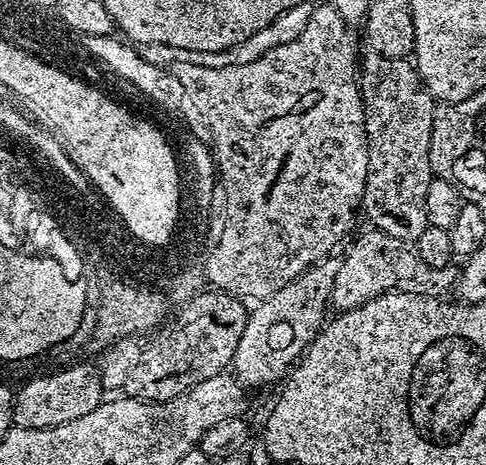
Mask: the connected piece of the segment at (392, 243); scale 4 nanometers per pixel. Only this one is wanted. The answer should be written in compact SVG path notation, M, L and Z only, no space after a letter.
M368 228L352 245L346 256L339 261L336 279L333 283L331 305L337 311L358 309L386 292L408 293L426 299L441 299L455 287L457 271L453 267L436 268L423 262L419 254L405 240L392 238L375 228Z

